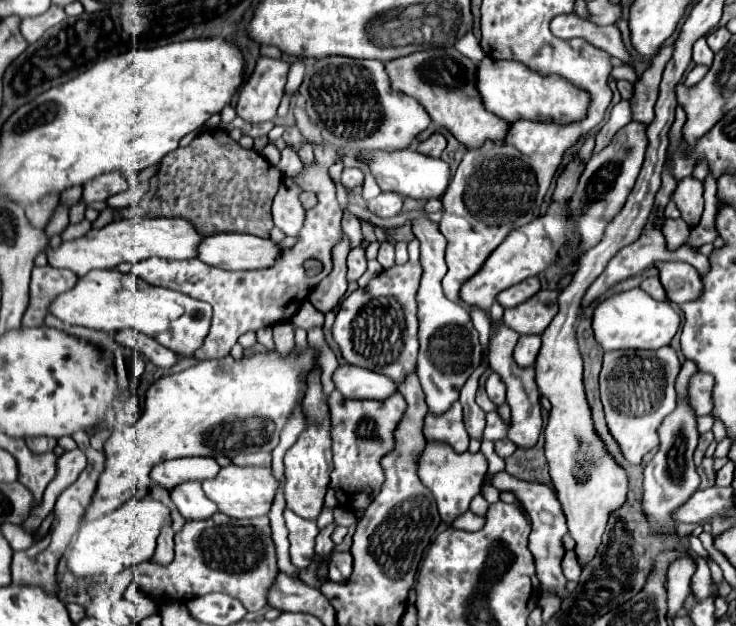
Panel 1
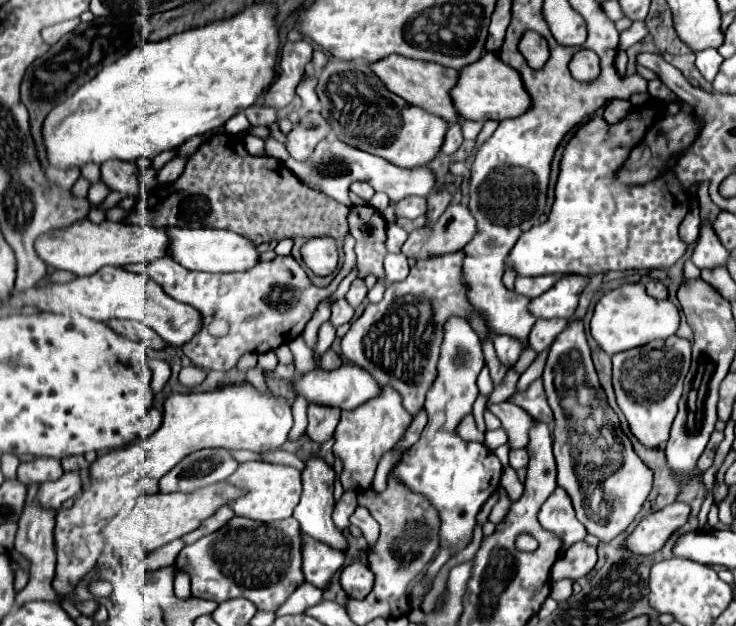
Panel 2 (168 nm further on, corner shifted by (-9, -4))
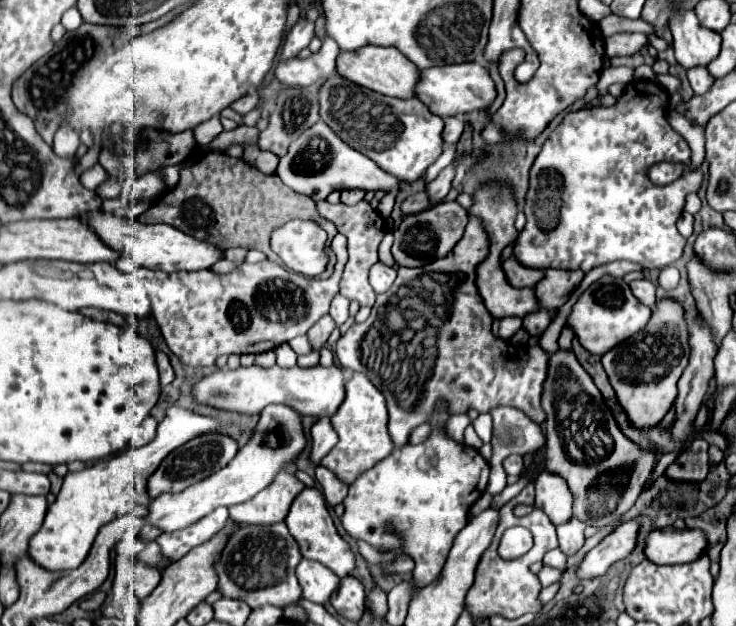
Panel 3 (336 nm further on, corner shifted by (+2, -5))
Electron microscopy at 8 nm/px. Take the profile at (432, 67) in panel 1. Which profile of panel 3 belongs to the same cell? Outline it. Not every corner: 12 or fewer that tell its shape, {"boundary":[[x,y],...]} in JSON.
{"boundary":[[395,47],[341,53],[337,71],[371,91],[415,99],[419,67]]}

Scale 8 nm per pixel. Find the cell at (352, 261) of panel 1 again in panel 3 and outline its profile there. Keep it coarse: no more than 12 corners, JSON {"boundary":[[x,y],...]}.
{"boundary":[[335,295],[329,315],[337,327],[349,317],[349,299]]}

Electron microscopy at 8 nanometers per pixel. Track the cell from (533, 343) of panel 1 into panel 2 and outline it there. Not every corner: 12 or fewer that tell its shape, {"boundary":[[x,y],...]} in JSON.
{"boundary":[[536,320],[528,344],[536,352],[552,346],[568,322]]}

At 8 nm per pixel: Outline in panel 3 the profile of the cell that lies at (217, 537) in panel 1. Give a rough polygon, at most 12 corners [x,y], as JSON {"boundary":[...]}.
{"boundary":[[283,521],[235,523],[217,591],[251,609],[301,599]]}

